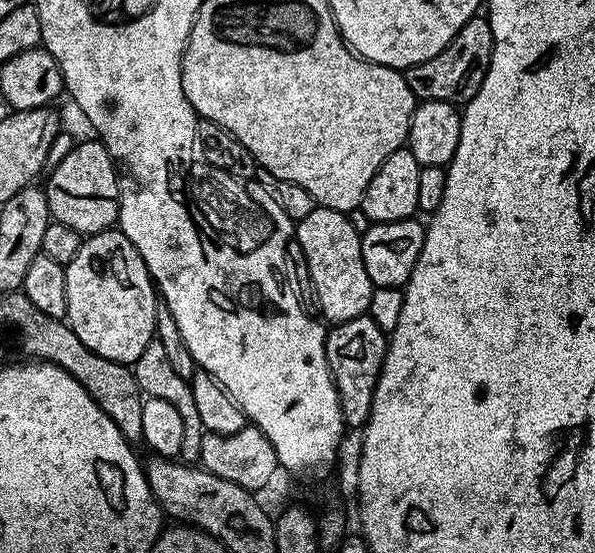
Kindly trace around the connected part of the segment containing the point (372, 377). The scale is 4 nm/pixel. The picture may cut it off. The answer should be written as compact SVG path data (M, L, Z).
M368 315L350 321L336 322L326 332L327 363L339 395L341 417L350 430L364 430L371 415L371 403L383 367L386 344L387 334L379 331L379 327L375 327L375 323Z

